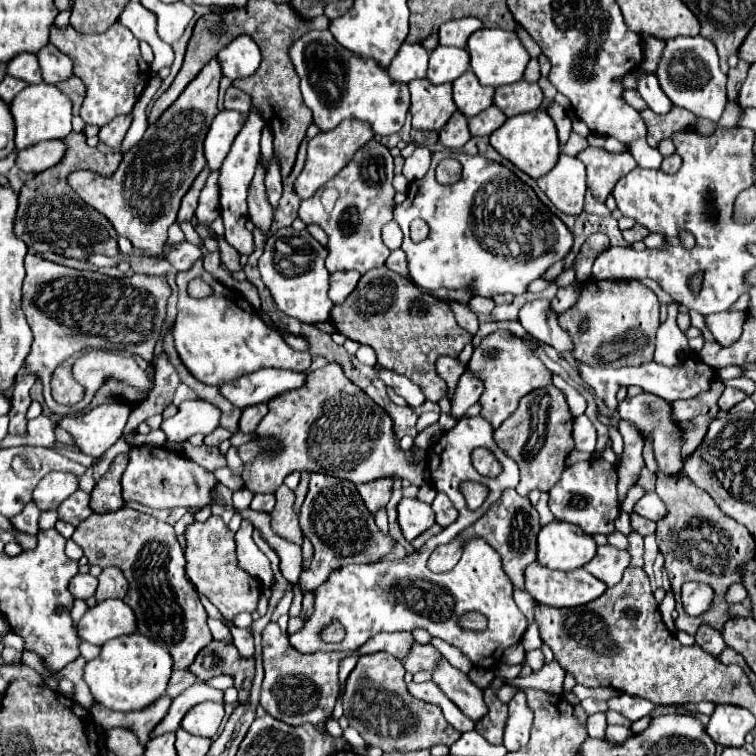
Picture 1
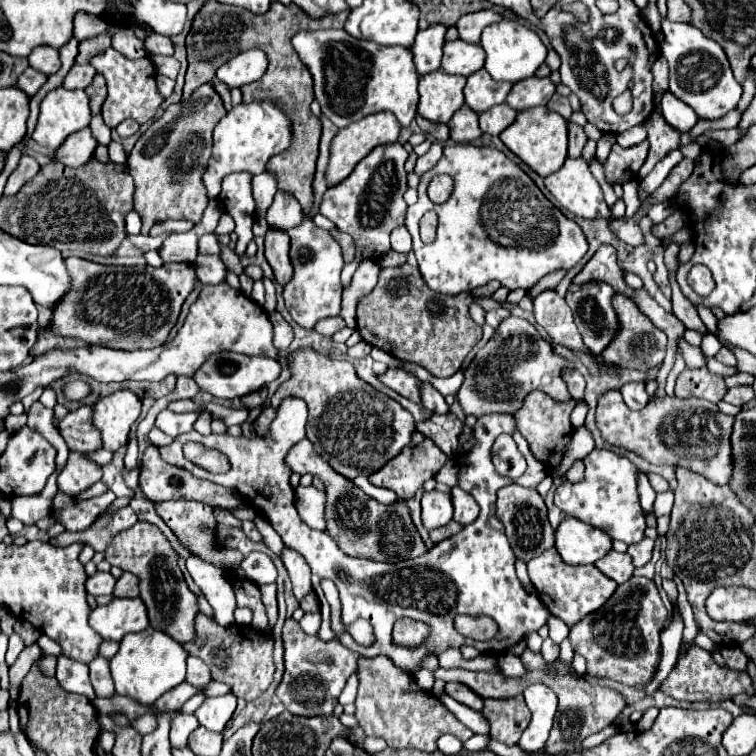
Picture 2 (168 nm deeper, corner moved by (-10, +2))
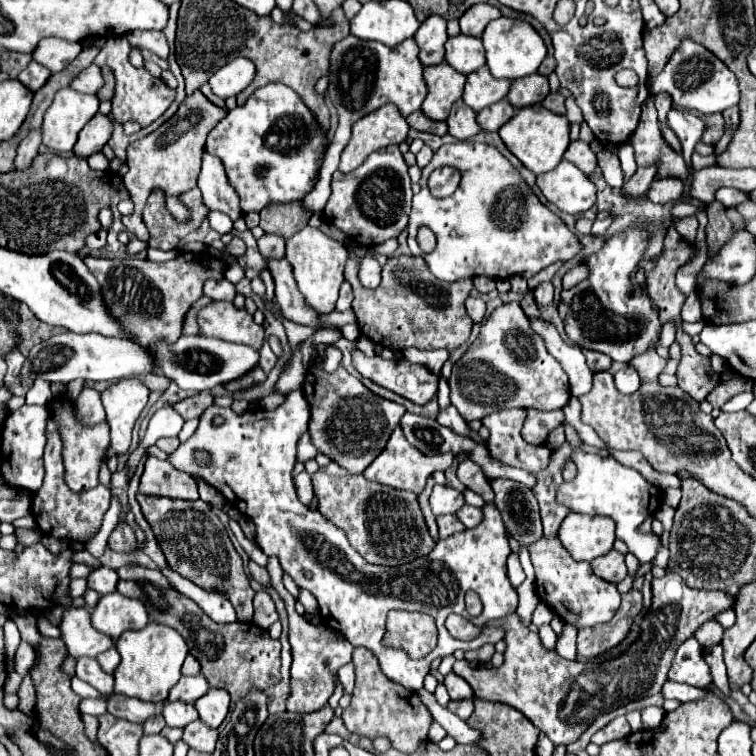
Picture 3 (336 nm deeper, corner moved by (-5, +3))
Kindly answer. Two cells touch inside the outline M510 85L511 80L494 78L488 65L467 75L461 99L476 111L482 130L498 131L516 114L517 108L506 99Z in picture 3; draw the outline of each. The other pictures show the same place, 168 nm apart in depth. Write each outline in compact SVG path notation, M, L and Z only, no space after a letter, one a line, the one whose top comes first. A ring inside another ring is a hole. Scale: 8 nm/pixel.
M488 65L481 66L479 70L467 75L461 99L478 113L483 108L506 99L510 85L511 80L494 78Z
M508 99L499 100L492 106L483 108L476 115L476 123L482 130L495 132L500 130L510 118L514 117L517 108L508 102Z

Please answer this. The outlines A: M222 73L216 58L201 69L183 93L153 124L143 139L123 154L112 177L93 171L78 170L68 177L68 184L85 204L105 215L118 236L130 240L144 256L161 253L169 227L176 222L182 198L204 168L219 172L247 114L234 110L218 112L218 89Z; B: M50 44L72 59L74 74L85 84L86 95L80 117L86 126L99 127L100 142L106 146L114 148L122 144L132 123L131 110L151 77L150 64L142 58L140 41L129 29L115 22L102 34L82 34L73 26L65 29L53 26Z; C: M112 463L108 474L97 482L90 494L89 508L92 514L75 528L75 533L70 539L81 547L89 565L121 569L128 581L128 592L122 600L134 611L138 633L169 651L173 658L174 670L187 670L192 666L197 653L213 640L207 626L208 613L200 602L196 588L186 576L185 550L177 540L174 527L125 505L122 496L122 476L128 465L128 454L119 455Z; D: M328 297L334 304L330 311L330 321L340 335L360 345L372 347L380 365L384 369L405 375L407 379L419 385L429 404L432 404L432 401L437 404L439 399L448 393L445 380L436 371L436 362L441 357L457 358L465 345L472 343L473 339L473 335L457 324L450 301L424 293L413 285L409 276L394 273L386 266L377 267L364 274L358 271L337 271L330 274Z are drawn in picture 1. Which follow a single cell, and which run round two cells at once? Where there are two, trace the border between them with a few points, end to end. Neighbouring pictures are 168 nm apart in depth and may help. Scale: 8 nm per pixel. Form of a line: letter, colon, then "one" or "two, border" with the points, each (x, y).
A: two, border (218, 112), (212, 118), (203, 139), (203, 156), (206, 167)
B: two, border (130, 114), (115, 116), (100, 128)
C: two, border (124, 505), (117, 510), (92, 513)
D: two, border (362, 274), (348, 297), (343, 302), (334, 305)

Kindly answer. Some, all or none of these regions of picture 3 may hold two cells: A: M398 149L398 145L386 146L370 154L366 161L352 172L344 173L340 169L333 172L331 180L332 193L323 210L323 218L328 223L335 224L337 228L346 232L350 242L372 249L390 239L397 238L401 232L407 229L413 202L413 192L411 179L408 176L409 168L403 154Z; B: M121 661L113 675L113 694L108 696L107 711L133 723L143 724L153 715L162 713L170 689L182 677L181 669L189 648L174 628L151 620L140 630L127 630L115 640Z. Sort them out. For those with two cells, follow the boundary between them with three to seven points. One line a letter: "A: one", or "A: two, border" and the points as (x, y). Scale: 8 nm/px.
A: one
B: two, border (113, 694), (119, 693), (137, 697), (144, 701), (163, 702)

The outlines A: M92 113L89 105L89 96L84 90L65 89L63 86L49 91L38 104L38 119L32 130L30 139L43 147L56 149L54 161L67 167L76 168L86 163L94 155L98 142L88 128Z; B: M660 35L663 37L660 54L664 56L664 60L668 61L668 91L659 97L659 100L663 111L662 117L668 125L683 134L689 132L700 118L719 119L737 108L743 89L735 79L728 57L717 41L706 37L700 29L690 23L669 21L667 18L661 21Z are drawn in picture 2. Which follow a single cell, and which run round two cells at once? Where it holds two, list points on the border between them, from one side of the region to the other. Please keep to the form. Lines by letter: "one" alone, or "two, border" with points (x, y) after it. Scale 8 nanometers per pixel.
A: two, border (87, 128), (76, 130), (70, 134), (56, 149)
B: two, border (668, 89), (674, 96), (687, 104), (699, 118)

